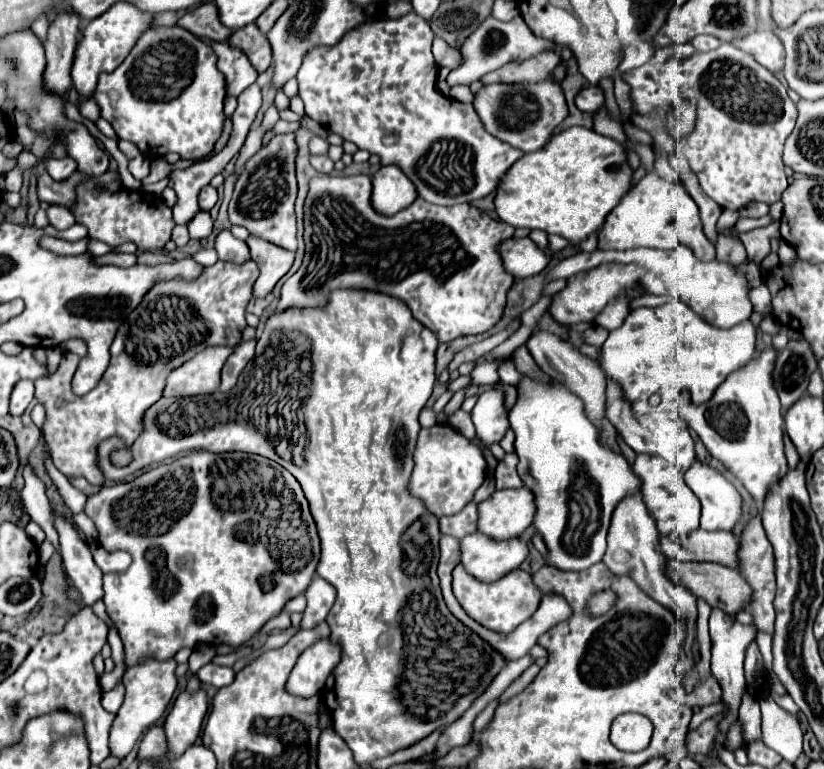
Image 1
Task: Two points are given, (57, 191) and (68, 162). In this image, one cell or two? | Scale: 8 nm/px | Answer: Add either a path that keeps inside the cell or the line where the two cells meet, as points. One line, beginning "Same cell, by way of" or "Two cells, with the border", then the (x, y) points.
Two cells, with the border (42, 170), (47, 171), (47, 174), (49, 174), (51, 178), (54, 178), (55, 180), (61, 182), (68, 180), (78, 170)

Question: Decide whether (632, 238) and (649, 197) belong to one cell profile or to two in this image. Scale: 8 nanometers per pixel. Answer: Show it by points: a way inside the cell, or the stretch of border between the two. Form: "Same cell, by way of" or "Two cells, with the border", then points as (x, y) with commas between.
Same cell, by way of (622, 226), (641, 209)

